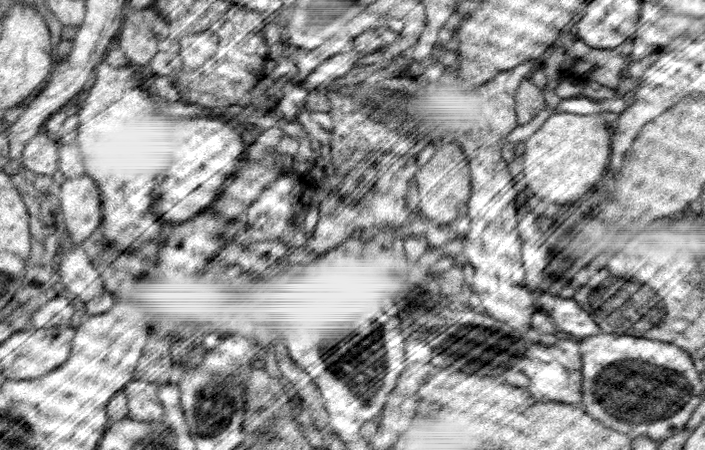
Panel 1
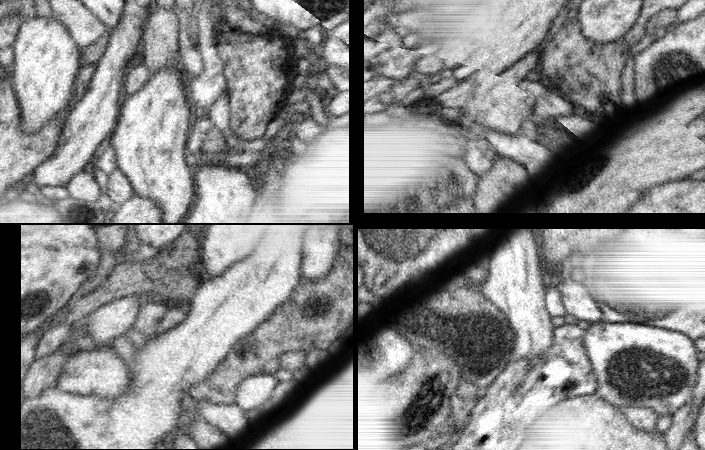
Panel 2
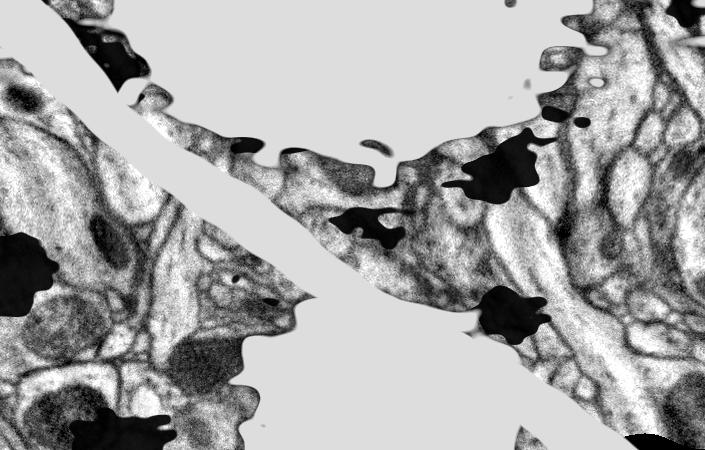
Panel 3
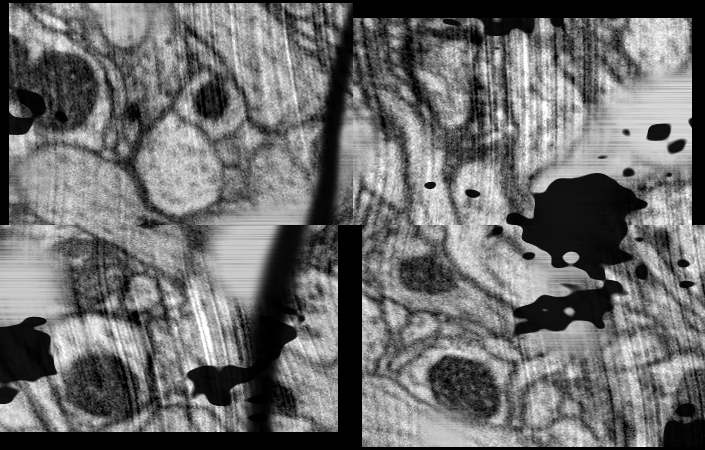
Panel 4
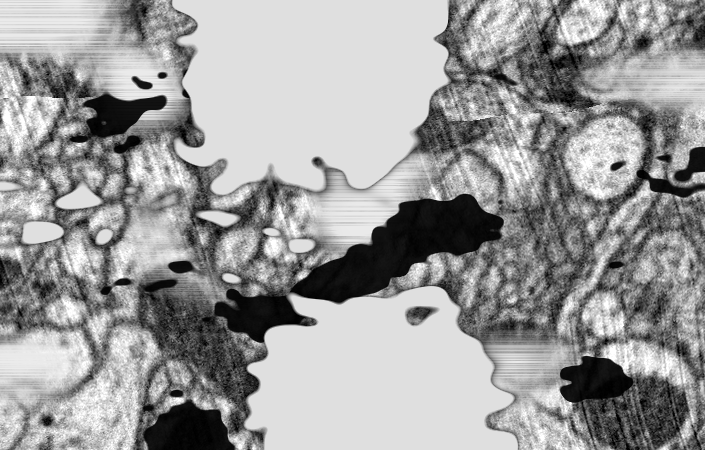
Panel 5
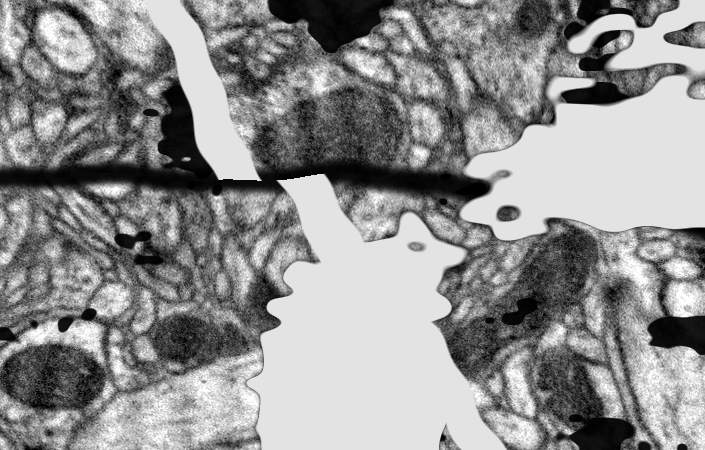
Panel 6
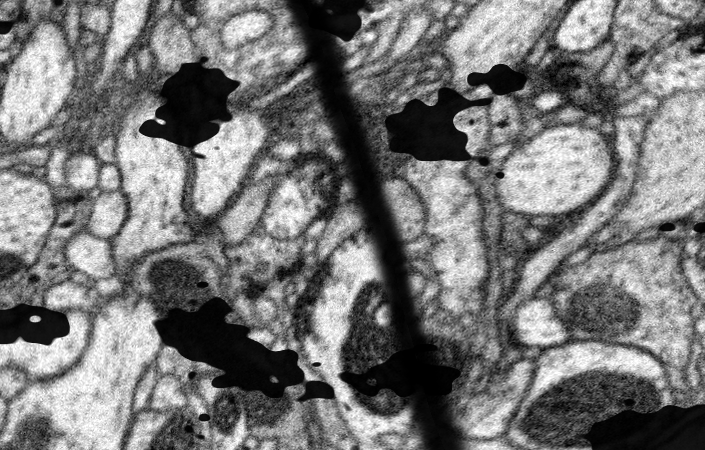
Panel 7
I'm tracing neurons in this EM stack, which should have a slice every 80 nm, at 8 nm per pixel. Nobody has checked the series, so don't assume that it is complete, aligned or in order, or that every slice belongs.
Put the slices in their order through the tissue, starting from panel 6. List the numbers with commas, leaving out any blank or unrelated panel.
6, 5, 7, 1, 3, 2, 4

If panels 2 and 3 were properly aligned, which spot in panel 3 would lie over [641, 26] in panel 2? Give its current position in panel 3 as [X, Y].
[82, 10]

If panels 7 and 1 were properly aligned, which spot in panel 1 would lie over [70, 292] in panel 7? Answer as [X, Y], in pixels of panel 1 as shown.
[54, 313]

